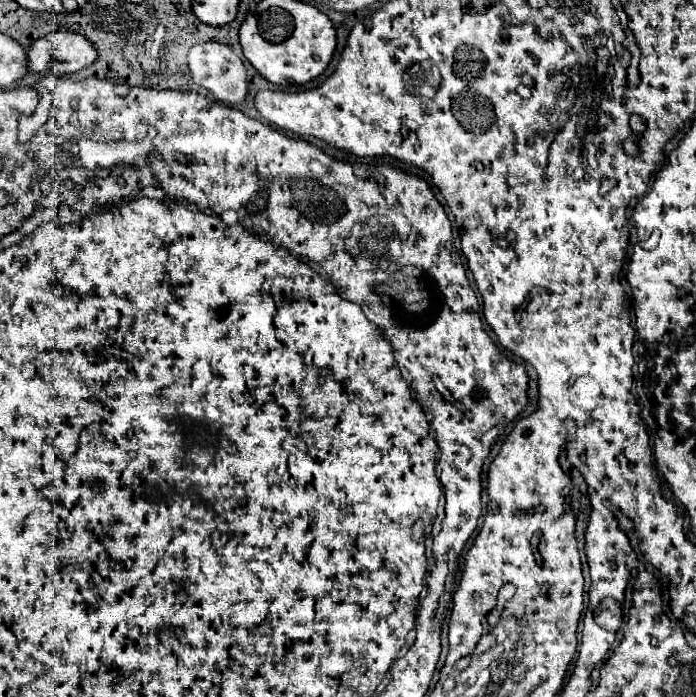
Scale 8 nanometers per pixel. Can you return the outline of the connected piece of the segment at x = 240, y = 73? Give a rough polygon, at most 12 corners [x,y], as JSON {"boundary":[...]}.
{"boundary":[[223,43],[189,51],[193,81],[217,101],[247,95],[243,61]]}

